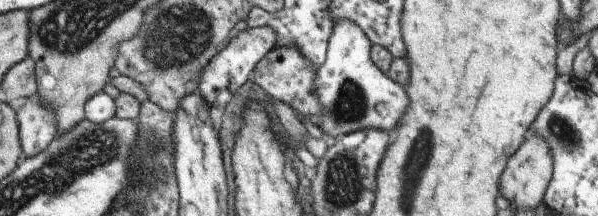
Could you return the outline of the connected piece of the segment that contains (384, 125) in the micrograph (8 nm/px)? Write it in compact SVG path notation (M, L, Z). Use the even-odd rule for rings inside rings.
M340 20L333 24L324 62L316 67L313 84L314 96L318 96L318 102L322 104L318 130L324 136L337 139L341 135L364 128L388 132L394 128L398 116L404 112L408 104L404 90L372 64L370 47L364 32L354 22Z

